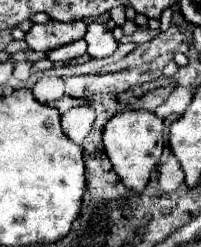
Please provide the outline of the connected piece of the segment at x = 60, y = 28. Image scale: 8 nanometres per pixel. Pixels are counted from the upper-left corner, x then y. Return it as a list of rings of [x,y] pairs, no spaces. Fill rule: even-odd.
[[[50,20],[46,24],[32,24],[32,28],[26,34],[26,42],[36,52],[50,52],[64,44],[84,38],[84,34],[86,34],[86,22],[82,20],[74,22]]]

